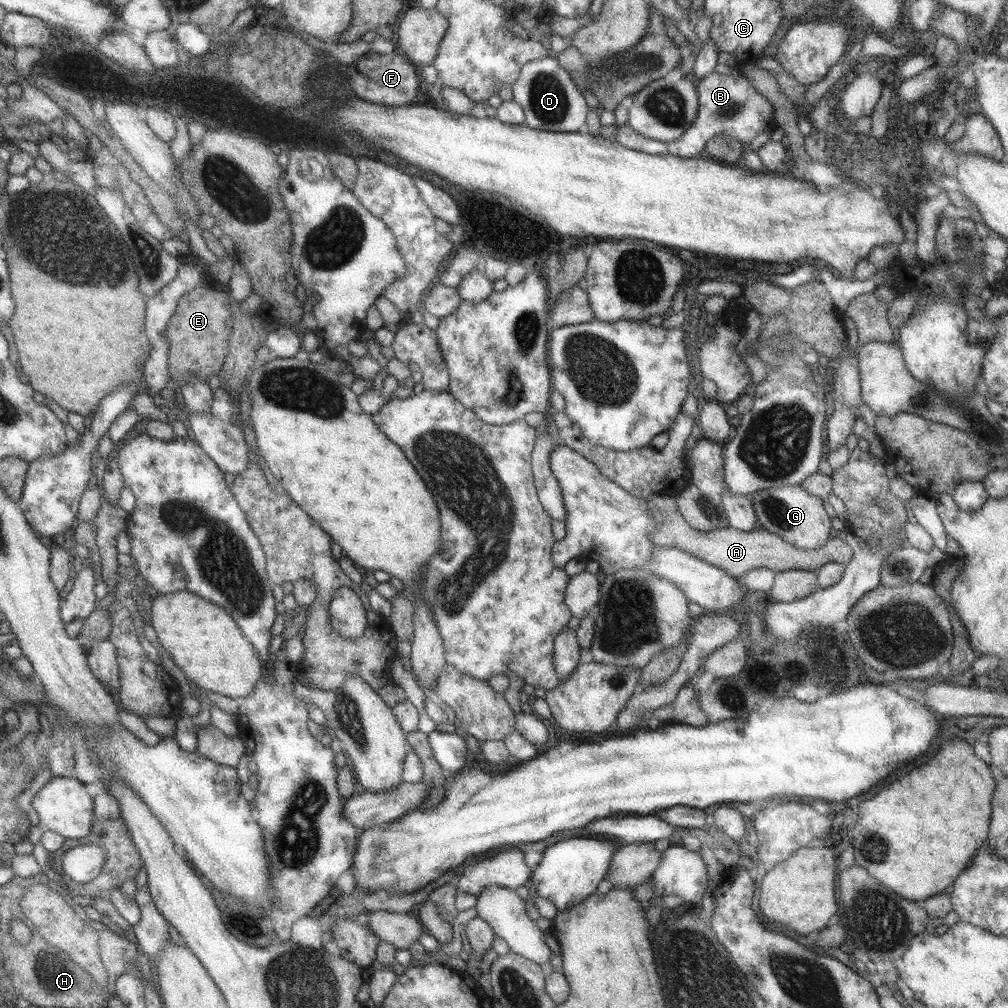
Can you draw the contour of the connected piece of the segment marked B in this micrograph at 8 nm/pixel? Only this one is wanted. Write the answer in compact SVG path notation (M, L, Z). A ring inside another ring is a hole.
M713 71L697 82L696 89L699 108L697 108L693 122L678 139L669 142L653 140L640 135L624 124L618 126L615 141L621 146L650 155L670 154L679 158L692 158L699 157L699 154L704 150L705 143L713 136L732 138L747 149L754 136L762 132L770 133L776 127L776 122L773 120L773 106L761 94L757 94L757 90L743 74L742 77L737 78L734 72L724 75Z

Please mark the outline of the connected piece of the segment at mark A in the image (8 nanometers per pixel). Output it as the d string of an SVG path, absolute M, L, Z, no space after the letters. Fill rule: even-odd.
M653 494L650 499L654 531L650 534L651 544L665 548L678 548L691 556L712 564L725 574L740 578L755 568L763 567L775 573L798 569L816 573L817 568L826 562L847 564L852 558L852 550L837 537L829 537L827 542L815 550L801 550L783 540L780 536L757 527L751 532L741 532L730 526L703 532L691 528L679 513L671 495Z

